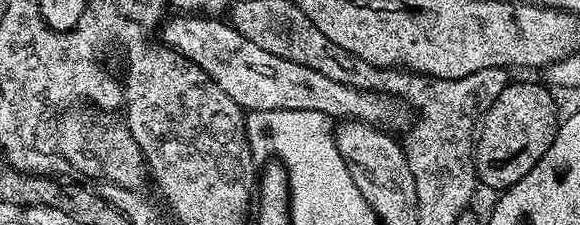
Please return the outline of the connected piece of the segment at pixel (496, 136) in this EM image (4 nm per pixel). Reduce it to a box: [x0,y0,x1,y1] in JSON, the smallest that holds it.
[475,80,561,189]

